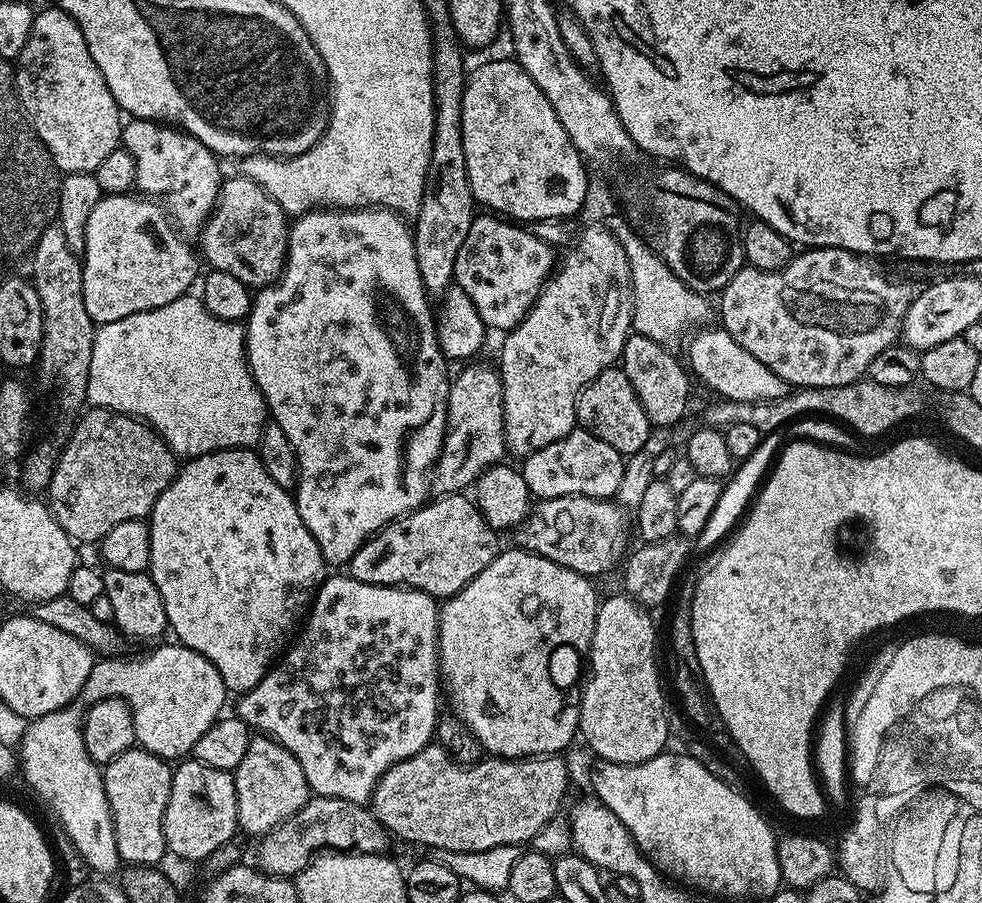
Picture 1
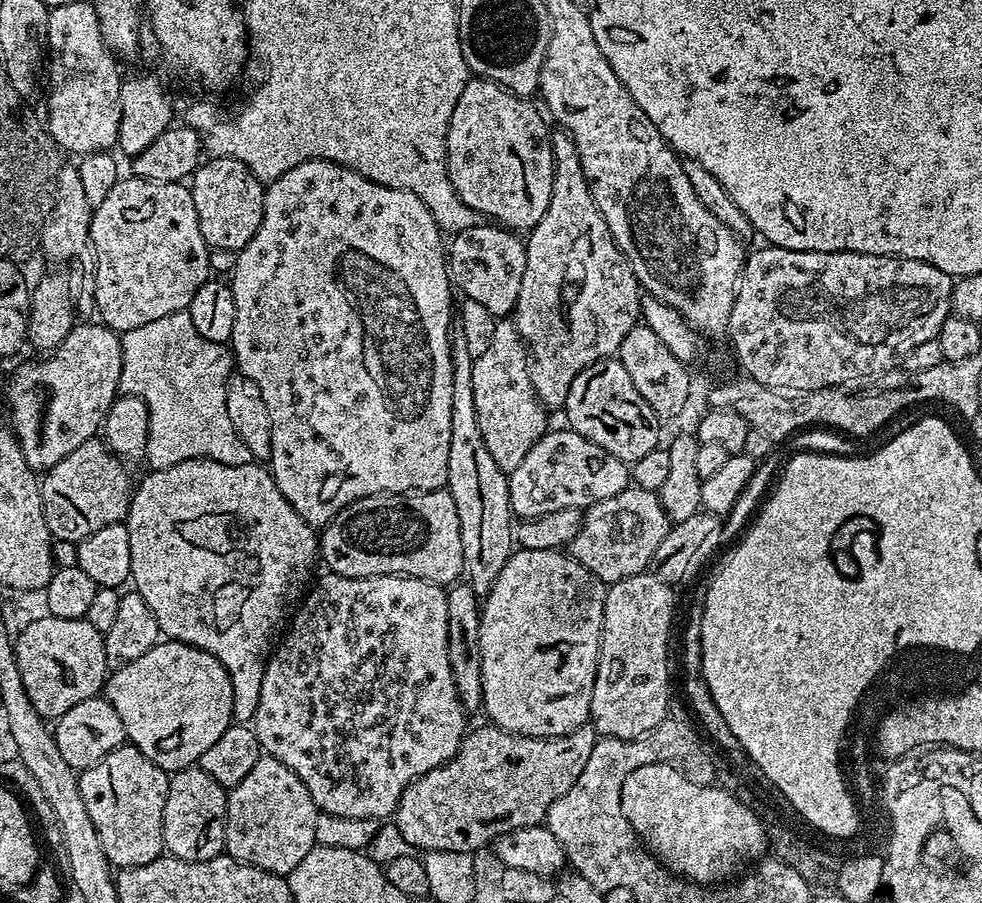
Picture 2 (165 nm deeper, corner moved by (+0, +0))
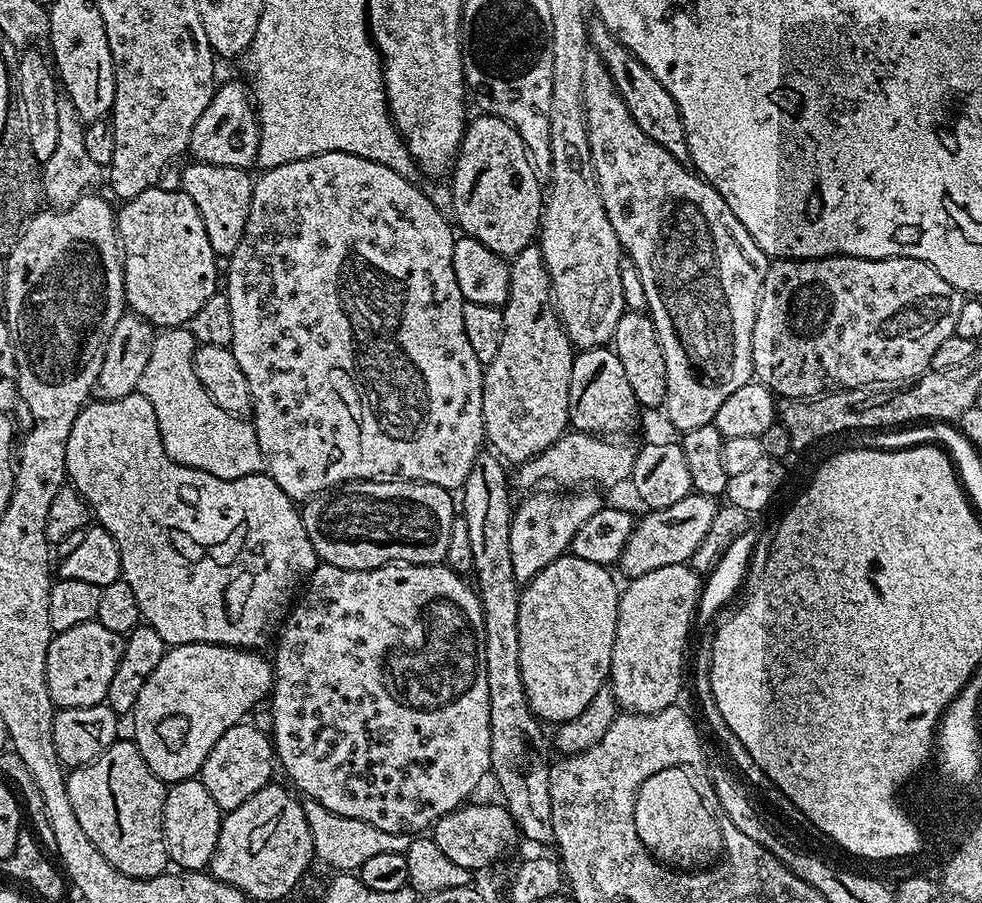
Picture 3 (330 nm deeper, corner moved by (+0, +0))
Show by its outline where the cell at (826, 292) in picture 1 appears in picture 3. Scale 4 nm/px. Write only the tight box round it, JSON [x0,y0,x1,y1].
[752,256,965,398]

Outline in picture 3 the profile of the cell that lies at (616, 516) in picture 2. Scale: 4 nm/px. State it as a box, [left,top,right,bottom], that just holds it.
[618,494,717,580]

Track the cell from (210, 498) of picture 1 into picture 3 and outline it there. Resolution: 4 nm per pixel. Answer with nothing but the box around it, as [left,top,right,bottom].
[64,394,318,649]

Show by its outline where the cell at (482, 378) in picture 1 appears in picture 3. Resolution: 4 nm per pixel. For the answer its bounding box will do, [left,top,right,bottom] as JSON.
[482,246,574,466]

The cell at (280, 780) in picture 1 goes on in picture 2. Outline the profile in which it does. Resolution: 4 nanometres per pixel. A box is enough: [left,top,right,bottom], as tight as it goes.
[224,755,317,877]

